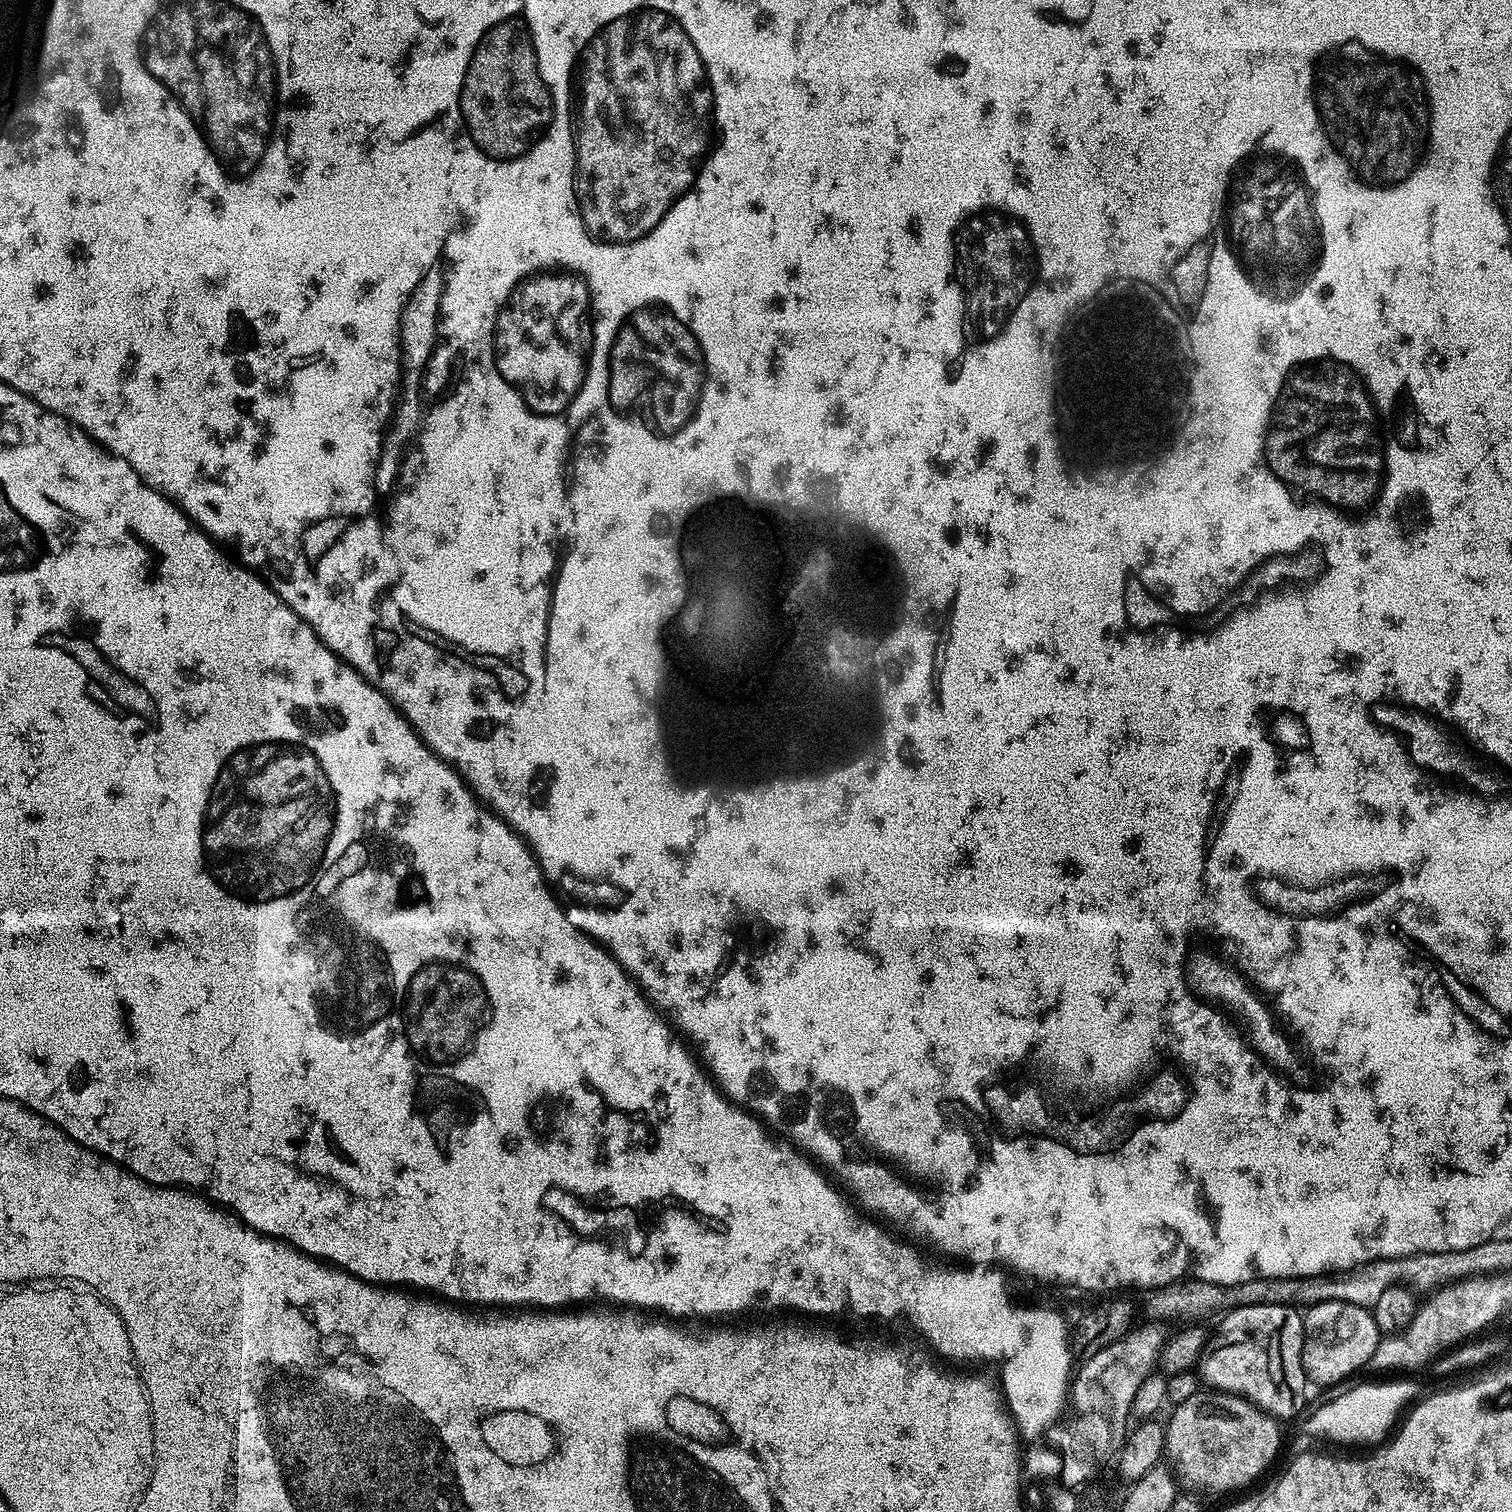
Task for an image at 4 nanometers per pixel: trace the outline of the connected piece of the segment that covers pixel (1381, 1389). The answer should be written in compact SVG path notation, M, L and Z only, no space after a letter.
M1398 1378L1386 1384L1360 1384L1332 1402L1322 1405L1306 1422L1304 1428L1308 1435L1330 1439L1338 1444L1381 1443L1390 1433L1390 1428L1399 1421L1402 1408L1419 1392L1419 1386Z

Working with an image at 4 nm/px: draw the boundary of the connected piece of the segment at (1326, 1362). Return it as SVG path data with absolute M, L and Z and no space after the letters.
M1322 1302L1313 1304L1303 1313L1302 1370L1309 1381L1316 1384L1340 1384L1347 1376L1371 1363L1374 1350L1382 1339L1371 1311L1350 1302Z

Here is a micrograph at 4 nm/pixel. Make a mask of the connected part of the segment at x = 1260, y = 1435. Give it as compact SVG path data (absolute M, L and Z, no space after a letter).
M1197 1390L1171 1411L1172 1417L1164 1424L1163 1455L1179 1487L1189 1493L1236 1492L1259 1476L1261 1479L1271 1459L1281 1455L1281 1425L1276 1417L1266 1415L1242 1396Z

